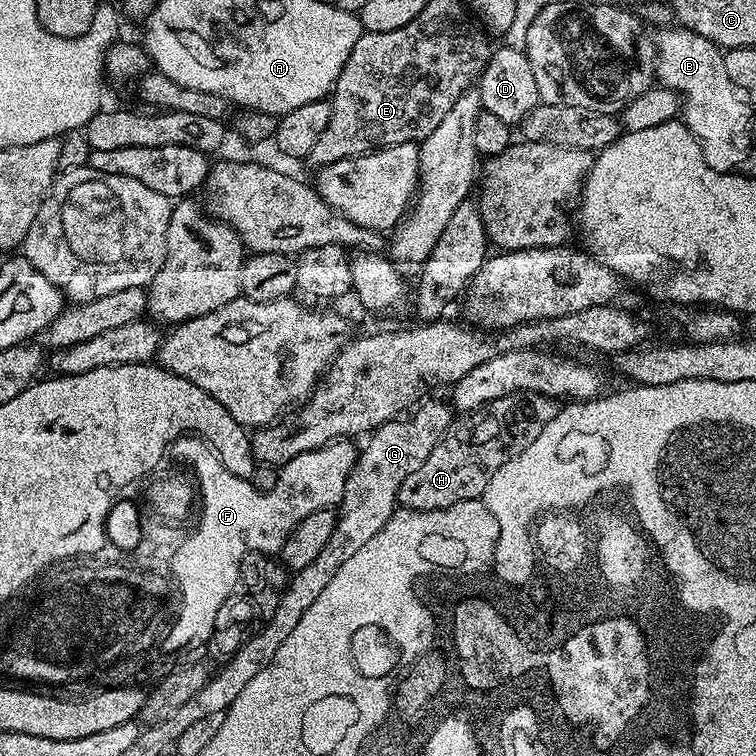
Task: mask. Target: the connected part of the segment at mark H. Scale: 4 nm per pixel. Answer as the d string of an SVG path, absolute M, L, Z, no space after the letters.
M515 392L453 419L448 432L430 451L426 462L402 482L398 490L399 507L413 512L429 512L452 506L459 500L481 499L493 474L506 466L510 458L522 454L522 450L546 430L546 425L554 422L560 409L557 397Z

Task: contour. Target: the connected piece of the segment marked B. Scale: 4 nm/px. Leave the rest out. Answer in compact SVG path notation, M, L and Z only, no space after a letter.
M683 26L665 27L656 36L656 48L654 44L654 55L656 57L655 79L661 85L677 92L682 101L682 122L696 135L697 140L702 142L704 149L704 161L715 172L731 173L748 156L747 152L752 148L752 116L754 109L748 105L744 93L730 82L730 74L726 74L726 62L724 52L702 34L690 31Z

